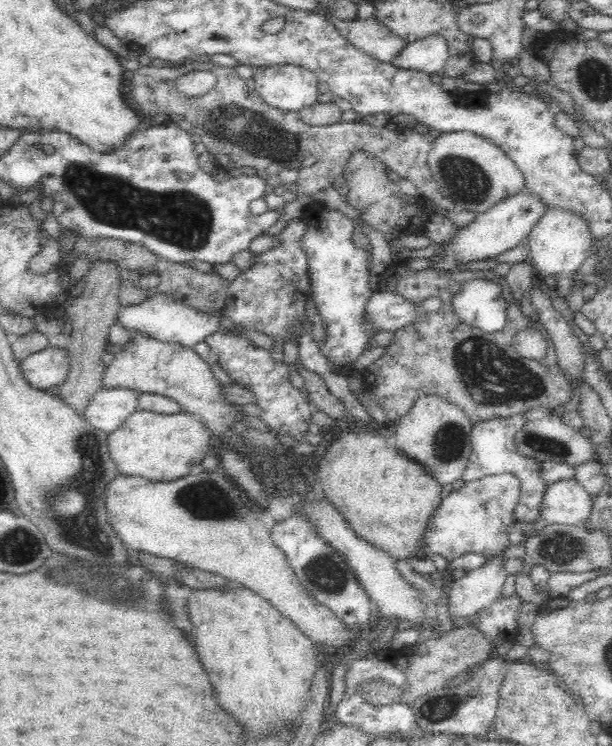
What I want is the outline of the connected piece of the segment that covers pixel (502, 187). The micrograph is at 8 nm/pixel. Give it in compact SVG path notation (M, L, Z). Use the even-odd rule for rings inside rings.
M440 132L430 150L428 164L434 174L434 182L438 182L438 190L456 202L456 212L468 210L482 214L502 200L526 190L524 174L514 160L510 160L502 148L472 132Z

